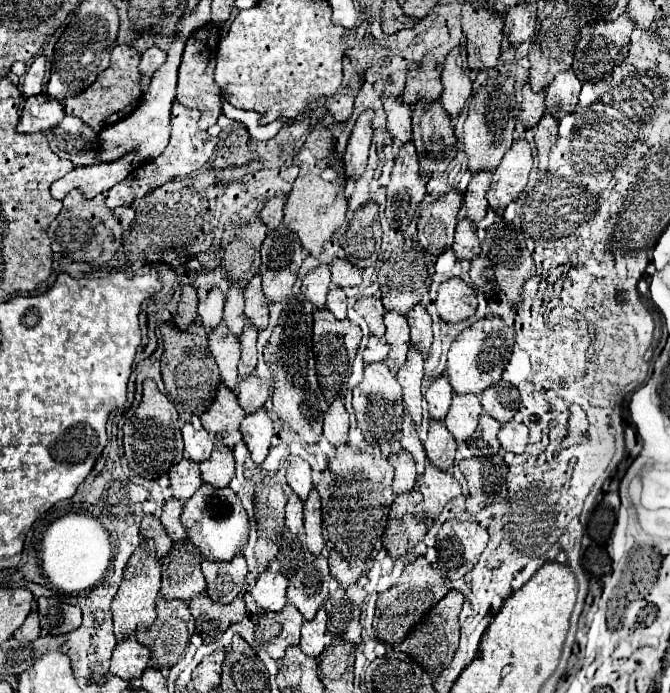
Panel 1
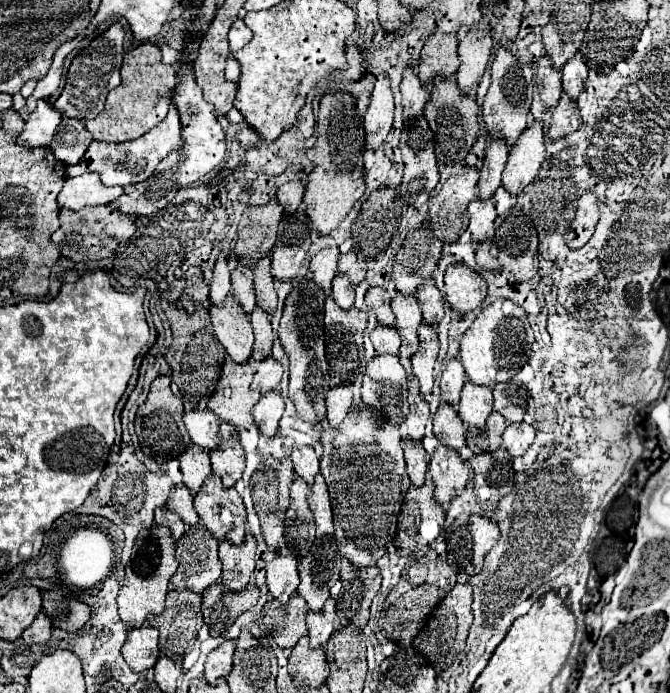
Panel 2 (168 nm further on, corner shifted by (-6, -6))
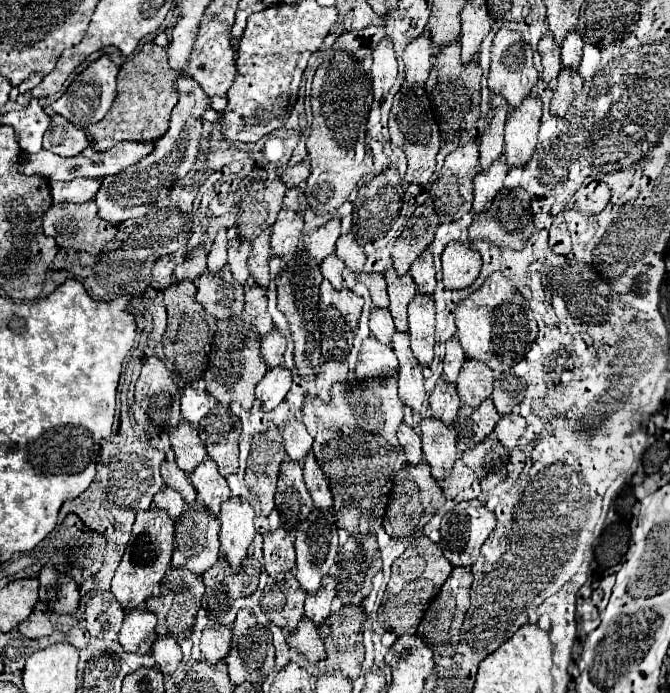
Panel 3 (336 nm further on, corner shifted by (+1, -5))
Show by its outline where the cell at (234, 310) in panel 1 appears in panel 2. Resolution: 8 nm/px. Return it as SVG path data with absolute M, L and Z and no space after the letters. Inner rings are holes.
M242 263L232 271L232 295L240 303L246 315L254 311L256 301L254 301L254 287L252 287L252 269Z

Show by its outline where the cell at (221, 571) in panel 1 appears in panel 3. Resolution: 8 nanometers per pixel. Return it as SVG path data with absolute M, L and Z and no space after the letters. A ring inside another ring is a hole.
M229 498L221 506L219 540L221 550L231 562L233 570L241 568L241 560L247 556L247 548L255 538L253 518L255 518L253 506L241 498Z

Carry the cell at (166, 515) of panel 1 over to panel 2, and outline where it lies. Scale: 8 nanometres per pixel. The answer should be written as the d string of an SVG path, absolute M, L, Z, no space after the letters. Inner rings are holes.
M180 485L180 487L172 489L172 493L168 497L168 503L166 503L168 511L180 515L186 527L196 527L198 525L198 515L192 507L192 497L194 497L192 491L186 489L184 485Z

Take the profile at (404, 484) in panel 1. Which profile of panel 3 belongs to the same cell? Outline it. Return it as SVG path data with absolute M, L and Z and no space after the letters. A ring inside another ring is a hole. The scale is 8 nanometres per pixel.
M403 422L399 426L399 430L397 430L397 438L399 438L399 442L401 442L403 450L405 450L407 462L413 464L413 466L419 464L421 462L421 456L423 456L421 454L421 436L419 436L419 432Z

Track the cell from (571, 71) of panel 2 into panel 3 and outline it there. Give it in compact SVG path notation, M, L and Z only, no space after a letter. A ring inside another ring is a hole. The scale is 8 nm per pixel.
M571 30L567 32L563 44L561 44L561 62L567 68L579 68L581 62L581 50L583 50L583 38L579 34L579 30Z

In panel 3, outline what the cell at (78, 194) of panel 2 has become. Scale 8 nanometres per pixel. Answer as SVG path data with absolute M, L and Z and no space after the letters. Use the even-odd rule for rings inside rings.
M75 178L71 182L51 182L51 198L53 202L87 202L93 200L101 182L91 178Z

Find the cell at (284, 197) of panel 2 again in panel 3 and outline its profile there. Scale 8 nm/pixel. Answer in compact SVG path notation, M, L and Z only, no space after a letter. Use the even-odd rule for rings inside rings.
M301 160L299 164L287 168L287 170L281 174L281 180L283 180L283 184L287 184L287 188L291 188L291 186L299 186L299 184L303 184L303 182L307 180L309 174L311 174L311 170L309 170L309 162L307 162L307 160Z

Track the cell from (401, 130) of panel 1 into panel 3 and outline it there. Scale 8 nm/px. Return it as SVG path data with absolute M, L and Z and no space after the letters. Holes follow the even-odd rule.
M429 28L413 40L403 54L405 62L405 80L409 84L425 84L429 78L429 68L433 64L433 46L431 46L431 32Z

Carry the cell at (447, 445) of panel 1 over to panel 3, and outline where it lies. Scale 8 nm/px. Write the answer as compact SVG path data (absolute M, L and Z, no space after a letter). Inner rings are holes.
M439 378L435 388L429 394L429 408L433 410L433 416L439 416L443 422L451 424L459 410L459 404L461 404L461 400L457 396L455 384Z

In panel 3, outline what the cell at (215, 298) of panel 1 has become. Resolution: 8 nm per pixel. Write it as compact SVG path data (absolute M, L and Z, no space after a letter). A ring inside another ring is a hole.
M221 228L215 236L215 242L211 246L211 252L207 256L207 268L211 272L221 270L227 262L227 228Z

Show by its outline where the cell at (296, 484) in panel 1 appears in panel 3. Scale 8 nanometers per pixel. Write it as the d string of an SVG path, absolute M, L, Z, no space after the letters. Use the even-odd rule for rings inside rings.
M295 418L285 422L283 438L285 438L285 452L293 460L303 460L305 454L311 450L311 444L313 444L313 438L309 436L305 424L295 420Z

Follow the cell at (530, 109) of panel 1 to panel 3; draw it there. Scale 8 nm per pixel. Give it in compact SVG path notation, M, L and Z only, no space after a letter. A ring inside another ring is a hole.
M547 30L543 34L543 38L537 44L537 50L543 58L543 72L541 72L543 80L549 82L549 80L557 78L557 74L561 72L561 46L555 44L555 38L553 38L551 30Z

